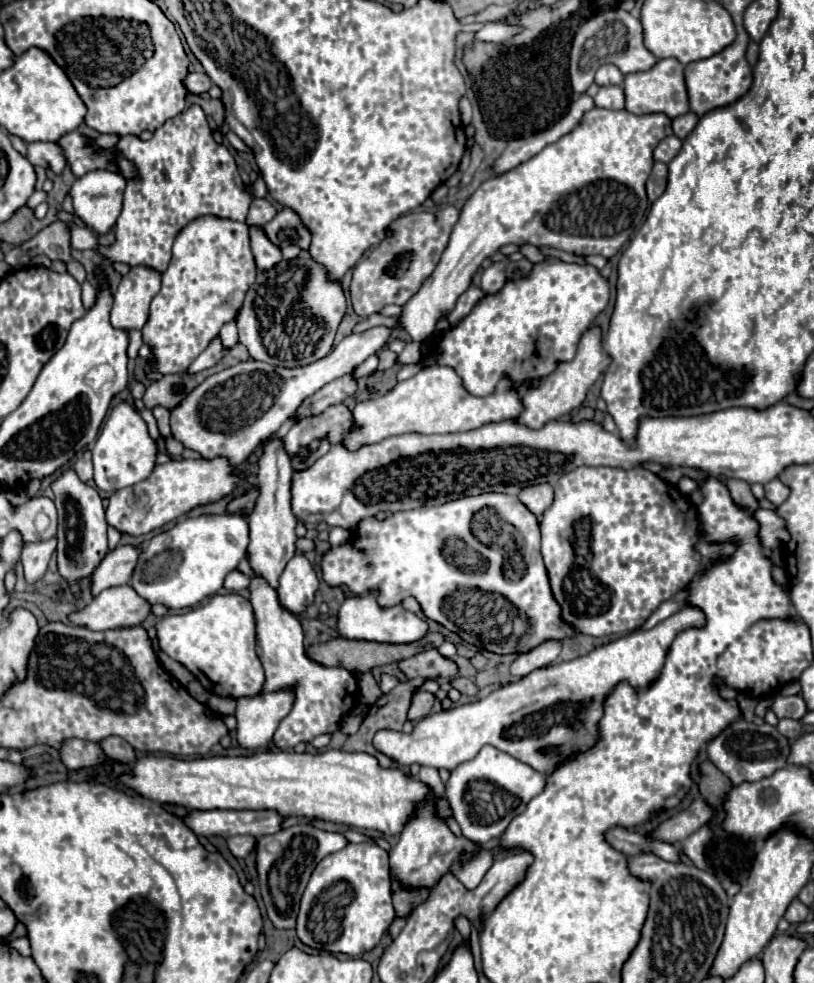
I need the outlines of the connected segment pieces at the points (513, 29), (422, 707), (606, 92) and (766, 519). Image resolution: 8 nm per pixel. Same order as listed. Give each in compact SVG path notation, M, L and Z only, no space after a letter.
M488 23L484 29L476 33L476 39L480 41L490 41L490 43L502 43L516 33L520 33L520 25L504 25L504 23Z
M416 691L414 699L412 699L412 707L408 711L408 719L418 721L418 719L424 719L426 715L430 715L434 699L436 697L432 693L428 693L428 691Z
M618 85L600 87L600 91L594 97L594 105L604 107L604 109L624 109L624 91L622 91L622 87L618 87Z
M756 509L752 513L752 517L758 521L760 525L760 545L764 549L772 549L778 547L782 543L788 541L788 531L784 521L776 515L776 511L770 509Z

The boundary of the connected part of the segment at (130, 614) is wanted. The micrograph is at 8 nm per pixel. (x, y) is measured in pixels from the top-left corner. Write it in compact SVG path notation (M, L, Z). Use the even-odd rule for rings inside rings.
M120 585L104 589L84 609L70 613L68 619L92 631L108 631L140 625L148 613L150 605L130 585Z

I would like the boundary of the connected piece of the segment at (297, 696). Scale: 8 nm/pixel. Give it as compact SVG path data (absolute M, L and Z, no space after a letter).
M244 557L238 565L238 571L252 579L250 583L250 603L256 615L256 653L264 665L266 681L262 693L272 693L280 689L292 689L294 705L292 711L280 721L274 733L274 745L278 749L292 749L296 743L310 743L316 735L332 735L338 731L342 717L346 717L358 705L358 681L356 675L342 667L324 667L316 661L310 661L304 651L304 635L298 619L286 611L276 591L262 579L256 577Z

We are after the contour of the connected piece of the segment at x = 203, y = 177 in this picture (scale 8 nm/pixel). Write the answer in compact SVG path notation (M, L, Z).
M190 105L184 113L168 119L162 127L154 131L150 141L142 141L136 135L126 135L116 145L118 153L130 159L138 167L138 175L128 181L124 191L124 207L116 221L116 241L112 245L98 245L98 251L108 257L112 263L126 263L130 267L146 265L156 271L166 271L170 263L170 249L174 237L186 227L190 221L202 215L216 215L224 219L244 221L248 215L248 207L252 203L252 195L246 191L234 157L228 153L224 145L218 145L212 139L212 131L206 123L206 115L198 105Z

